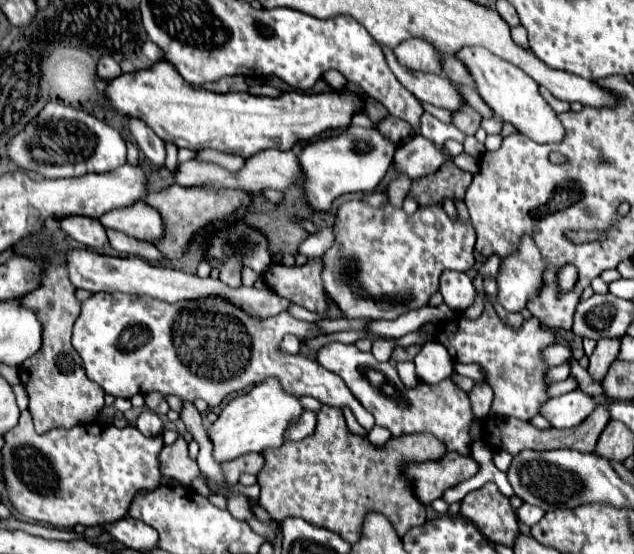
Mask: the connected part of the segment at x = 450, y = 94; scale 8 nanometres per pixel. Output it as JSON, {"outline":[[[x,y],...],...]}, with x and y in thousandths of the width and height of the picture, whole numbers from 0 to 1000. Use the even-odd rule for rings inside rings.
{"outline":[[[606,88],[606,99],[609,99],[612,121],[618,125],[618,132],[628,139],[628,146],[647,168],[656,171],[656,179],[681,186],[688,193],[700,193],[707,200],[722,200],[726,193],[735,190],[726,164],[722,164],[722,157],[713,153],[703,139],[675,135],[675,132],[656,132],[656,128],[647,128],[647,125],[634,121],[625,110],[618,88]]]}

